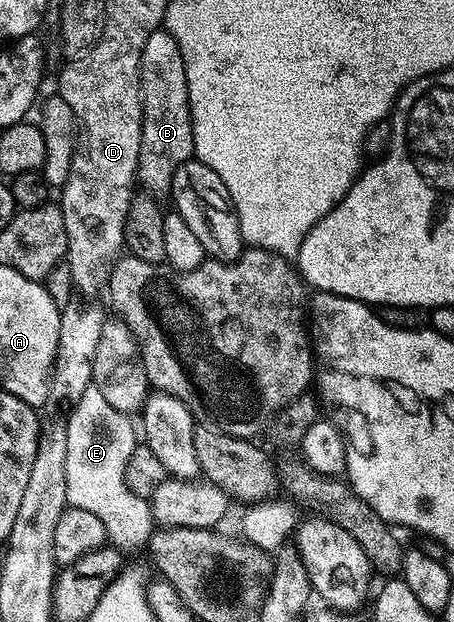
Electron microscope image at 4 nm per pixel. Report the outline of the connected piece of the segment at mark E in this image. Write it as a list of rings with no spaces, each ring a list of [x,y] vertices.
[[[91,385],[84,392],[84,396],[80,396],[73,403],[74,411],[70,414],[70,422],[68,421],[68,429],[66,431],[66,435],[68,436],[68,460],[66,461],[66,492],[67,495],[74,496],[74,494],[78,494],[78,498],[76,498],[76,505],[80,508],[84,508],[88,512],[92,512],[92,516],[100,516],[100,520],[104,524],[104,528],[106,529],[106,537],[109,539],[111,543],[116,544],[117,549],[122,552],[127,552],[126,550],[138,550],[147,545],[149,543],[151,536],[154,535],[156,525],[154,523],[153,514],[150,511],[150,503],[145,498],[141,498],[140,496],[136,496],[136,492],[128,492],[128,484],[124,484],[124,464],[128,460],[128,456],[132,456],[132,452],[134,451],[136,445],[136,439],[134,439],[134,434],[136,438],[136,426],[134,426],[129,417],[125,414],[121,414],[119,410],[116,408],[112,408],[112,404],[108,404],[108,400],[104,400],[104,392],[100,392],[100,388],[96,385]]]

